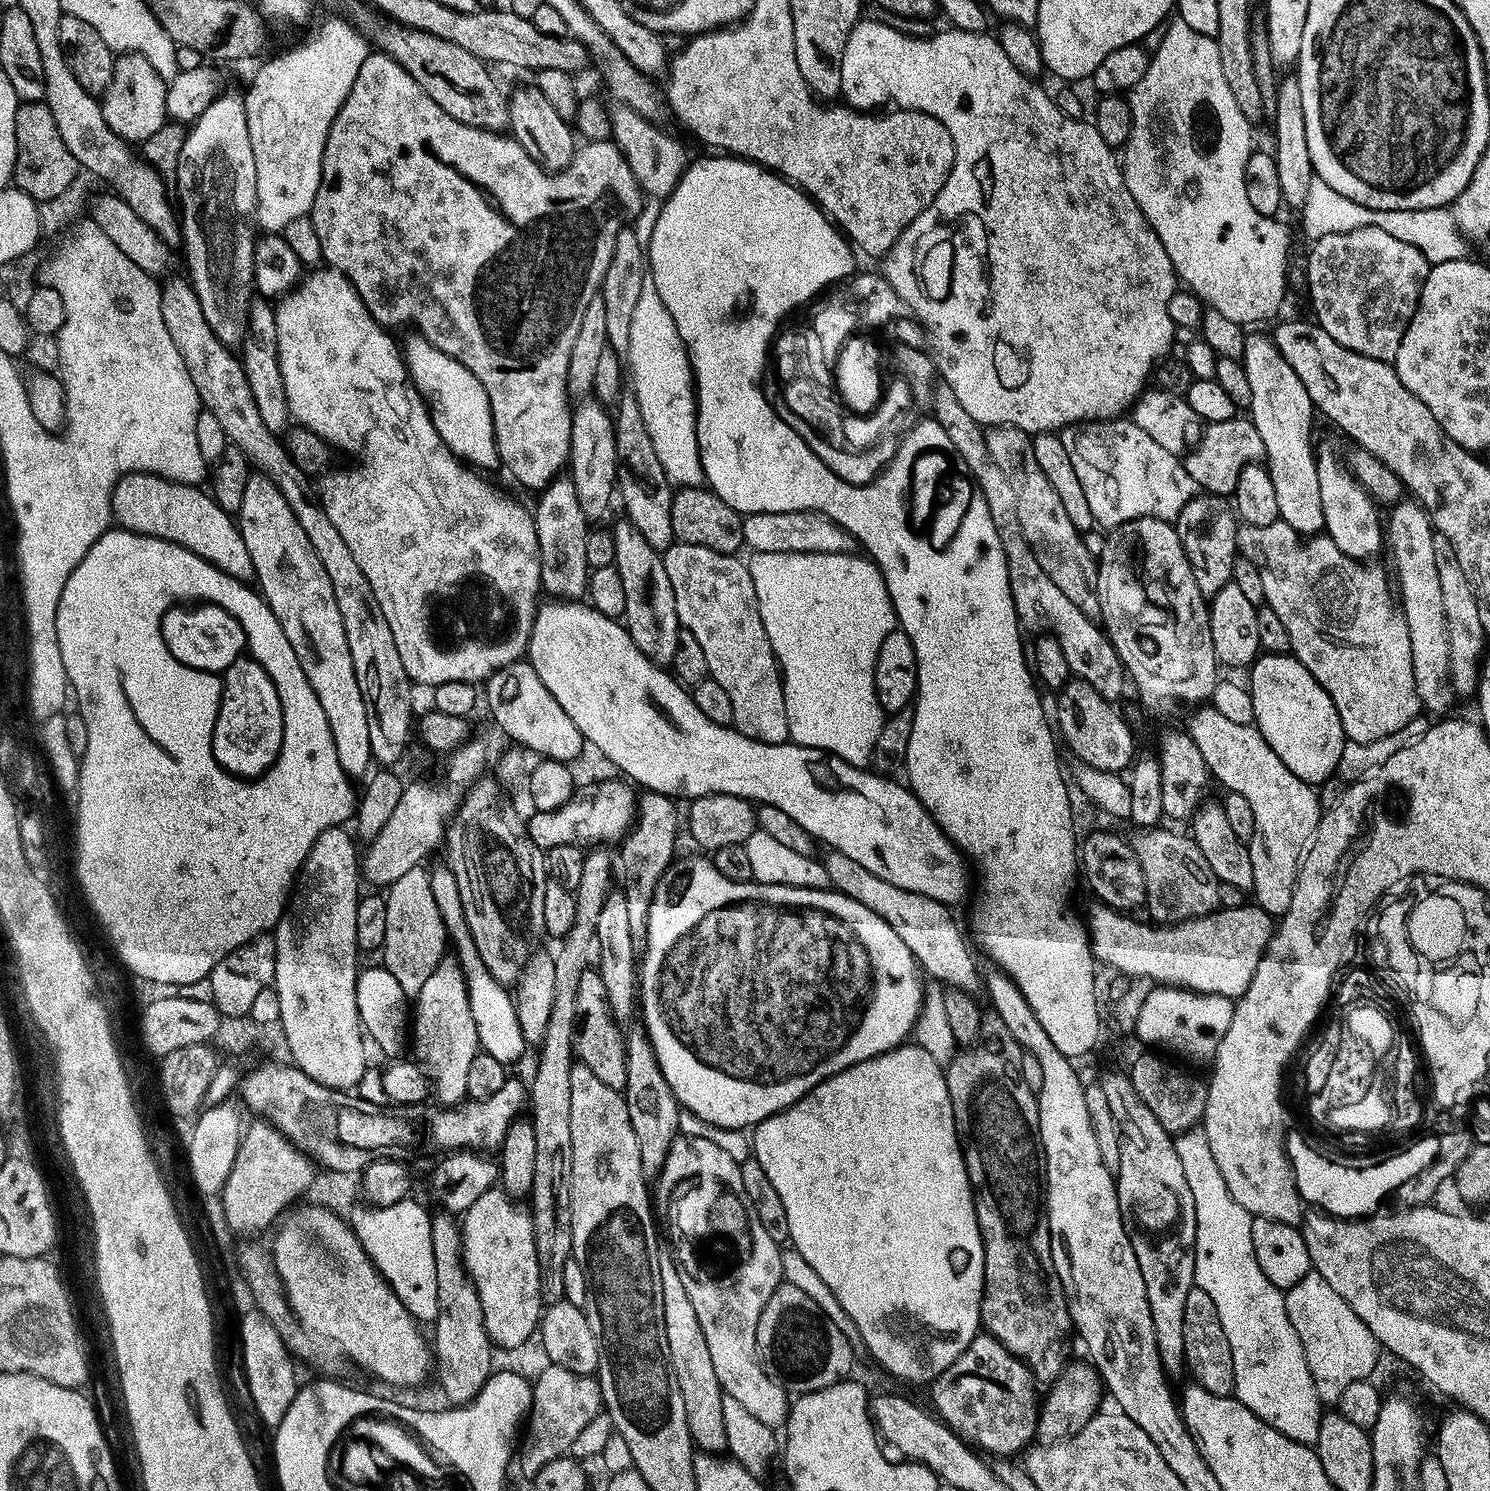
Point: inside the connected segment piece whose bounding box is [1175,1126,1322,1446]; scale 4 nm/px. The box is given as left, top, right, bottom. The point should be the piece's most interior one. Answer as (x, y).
(1272, 1379)

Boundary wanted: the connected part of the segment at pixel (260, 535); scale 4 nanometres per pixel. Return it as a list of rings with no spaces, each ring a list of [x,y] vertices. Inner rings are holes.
[[[249,475],[246,490],[242,493],[238,527],[250,554],[258,591],[270,606],[274,618],[278,618],[286,638],[290,638],[290,646],[294,646],[294,654],[310,682],[310,690],[314,690],[322,711],[326,713],[326,722],[330,722],[330,734],[334,738],[334,750],[338,752],[342,770],[352,778],[356,778],[359,772],[367,773],[373,758],[370,729],[366,723],[366,702],[362,702],[358,678],[354,678],[354,662],[350,662],[350,646],[346,642],[342,616],[338,614],[338,602],[334,602],[334,590],[330,586],[330,578],[326,578],[326,570],[322,570],[322,562],[318,562],[318,554],[314,554],[314,546],[310,546],[310,538],[306,538],[302,526],[298,526],[294,510],[290,510],[286,498],[282,498],[278,486],[274,486],[268,476]]]

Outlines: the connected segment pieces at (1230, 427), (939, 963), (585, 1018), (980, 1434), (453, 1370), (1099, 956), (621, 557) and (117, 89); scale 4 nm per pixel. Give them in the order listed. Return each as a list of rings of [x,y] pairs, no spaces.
[[[1235,414],[1228,421],[1214,421],[1203,425],[1200,439],[1187,449],[1183,457],[1184,469],[1190,478],[1205,493],[1231,497],[1236,491],[1238,474],[1248,464],[1255,464],[1264,460],[1264,447],[1262,438],[1251,419],[1244,420],[1240,414]]]
[[[829,851],[822,863],[828,871],[828,883],[843,896],[854,898],[854,902],[862,902],[866,910],[874,910],[902,942],[906,942],[906,950],[915,958],[917,965],[925,973],[932,975],[933,981],[948,988],[960,988],[969,995],[979,995],[982,990],[982,976],[978,974],[976,964],[970,950],[960,932],[958,925],[952,921],[947,907],[934,898],[926,898],[922,894],[914,894],[910,890],[902,890],[902,886],[893,886],[878,874],[870,874],[866,866],[854,862],[854,858],[846,858],[846,854]]]
[[[589,966],[584,969],[576,991],[576,1014],[578,1017],[578,1035],[574,1041],[574,1056],[581,1064],[585,1064],[594,1075],[606,1086],[623,1090],[626,1086],[626,1046],[621,1025],[612,1015],[608,1005],[606,986],[602,982],[599,971]]]
[[[977,1334],[963,1354],[931,1381],[931,1388],[939,1419],[977,1449],[993,1452],[993,1457],[1015,1457],[1037,1439],[1038,1383],[1024,1361],[992,1335]]]
[[[438,1214],[432,1216],[432,1229],[430,1238],[432,1239],[432,1249],[434,1250],[434,1270],[438,1278],[438,1306],[440,1313],[436,1316],[434,1327],[436,1327],[436,1340],[434,1336],[434,1366],[440,1372],[440,1388],[452,1399],[451,1403],[456,1406],[464,1406],[476,1399],[476,1395],[486,1386],[488,1379],[492,1377],[494,1365],[492,1365],[492,1352],[494,1345],[488,1336],[488,1331],[484,1325],[484,1311],[480,1295],[476,1289],[476,1283],[472,1280],[472,1273],[468,1271],[464,1264],[464,1238],[462,1228],[456,1224],[451,1215]]]
[[[1092,902],[1089,906],[1086,927],[1092,942],[1092,954],[1101,965],[1109,964],[1128,976],[1145,976],[1148,980],[1156,980],[1152,982],[1160,986],[1189,988],[1191,992],[1209,992],[1229,998],[1243,996],[1274,931],[1273,917],[1252,902],[1245,902],[1241,908],[1220,908],[1206,916],[1193,916],[1167,926],[1143,924],[1128,916],[1131,915],[1111,908],[1108,904]]]
[[[620,518],[610,529],[614,542],[612,563],[618,570],[618,578],[622,578],[622,591],[626,594],[622,617],[624,629],[630,634],[634,646],[646,654],[646,658],[661,666],[671,665],[680,619],[674,606],[674,590],[670,587],[670,578],[666,578],[663,555],[652,548],[626,518]]]
[[[123,53],[116,59],[111,84],[101,99],[103,118],[114,130],[116,136],[122,137],[129,144],[143,144],[155,131],[167,123],[166,112],[167,81],[154,70],[146,58],[136,53]]]

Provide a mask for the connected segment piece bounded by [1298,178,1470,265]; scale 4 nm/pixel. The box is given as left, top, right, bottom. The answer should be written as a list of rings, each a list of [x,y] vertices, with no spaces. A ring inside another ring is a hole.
[[[1315,178],[1310,182],[1310,191],[1306,193],[1306,202],[1304,207],[1299,209],[1298,216],[1308,238],[1349,232],[1359,228],[1386,230],[1386,234],[1394,234],[1394,238],[1399,238],[1402,242],[1410,242],[1410,246],[1422,250],[1429,265],[1465,259],[1470,251],[1468,241],[1460,235],[1460,227],[1454,222],[1452,213],[1447,207],[1422,210],[1374,210],[1345,198],[1343,194],[1338,194],[1338,190],[1326,186],[1326,182]]]

